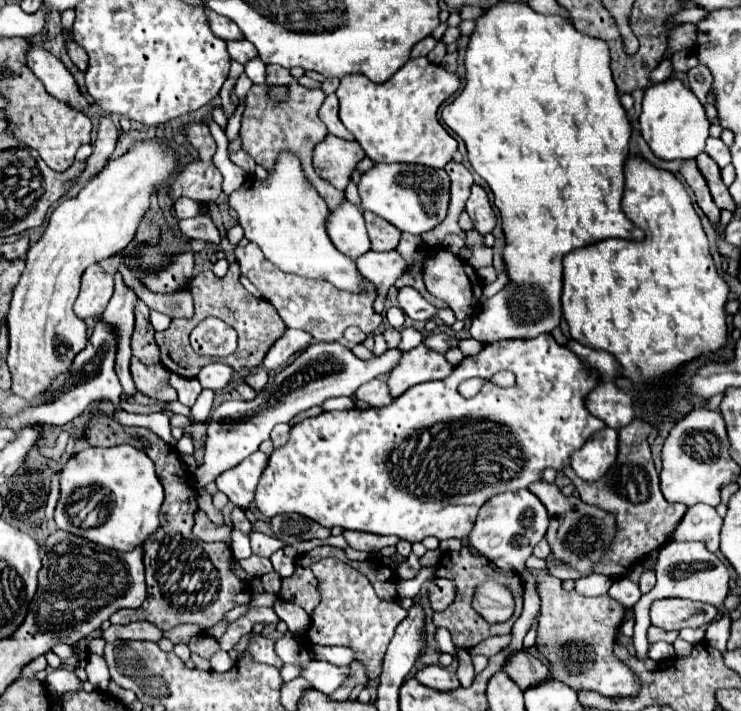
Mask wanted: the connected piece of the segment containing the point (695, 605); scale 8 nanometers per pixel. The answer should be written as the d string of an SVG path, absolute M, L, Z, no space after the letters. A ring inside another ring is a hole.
M664 598L654 600L650 608L652 624L664 630L682 630L682 628L706 628L718 614L716 606L704 602L692 602L682 598Z

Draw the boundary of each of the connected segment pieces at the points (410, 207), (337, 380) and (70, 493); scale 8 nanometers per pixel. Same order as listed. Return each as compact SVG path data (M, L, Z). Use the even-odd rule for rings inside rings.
M376 164L372 170L362 174L358 192L364 210L388 220L400 232L422 236L436 228L448 214L450 178L442 168L436 170L420 164Z
M312 342L290 366L280 370L268 386L258 392L258 396L250 402L242 400L230 400L220 404L216 410L212 410L212 418L208 420L208 438L206 438L206 452L204 462L192 472L192 484L200 490L206 484L214 482L216 476L220 476L224 470L230 470L238 466L244 458L254 454L258 446L270 438L270 432L280 422L290 422L296 414L320 406L328 398L338 396L352 396L358 386L362 386L368 380L378 378L380 374L386 376L392 372L392 368L398 364L402 352L400 350L388 350L382 356L374 356L372 360L364 362L356 358L346 346L340 342Z
M84 446L62 464L60 500L56 504L54 522L60 530L74 532L100 546L130 552L136 546L140 546L152 532L156 532L160 524L162 500L162 484L154 472L152 460L146 454L142 454L142 450L136 450L132 446ZM92 510L98 510L98 526L82 528L82 516L86 516Z

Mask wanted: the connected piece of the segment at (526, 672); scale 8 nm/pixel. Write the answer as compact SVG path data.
M520 650L514 652L510 662L504 666L506 674L520 686L520 690L526 690L528 686L534 686L536 682L544 682L544 678L550 676L548 666L534 658L530 652Z

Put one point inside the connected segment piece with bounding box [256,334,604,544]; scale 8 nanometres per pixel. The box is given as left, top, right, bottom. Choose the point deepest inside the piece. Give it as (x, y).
(342, 469)

